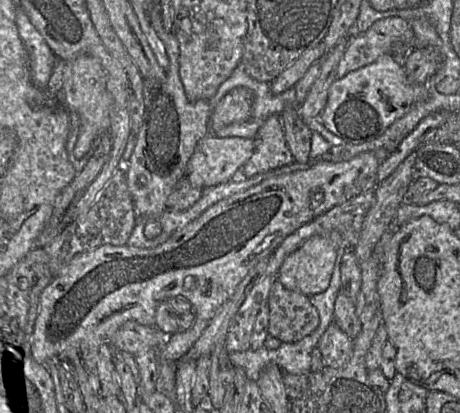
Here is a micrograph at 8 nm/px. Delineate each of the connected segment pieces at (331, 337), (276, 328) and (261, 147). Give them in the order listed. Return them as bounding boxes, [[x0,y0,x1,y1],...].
[[317,322,353,369],[269,279,319,344],[237,115,295,178]]

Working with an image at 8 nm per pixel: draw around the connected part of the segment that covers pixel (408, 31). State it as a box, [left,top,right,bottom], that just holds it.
[337,17,415,79]

